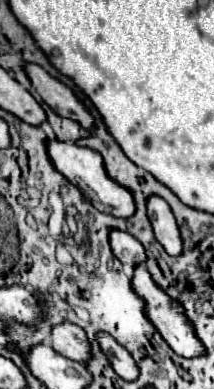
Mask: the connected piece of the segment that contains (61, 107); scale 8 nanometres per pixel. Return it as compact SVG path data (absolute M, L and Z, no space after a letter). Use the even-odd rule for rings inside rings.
M34 63L26 65L26 75L36 87L38 95L50 105L52 111L56 111L60 117L78 121L86 129L92 129L94 123L90 113L84 109L84 105L76 99L76 95L64 83L60 83L58 79L48 75L40 65L34 65Z

